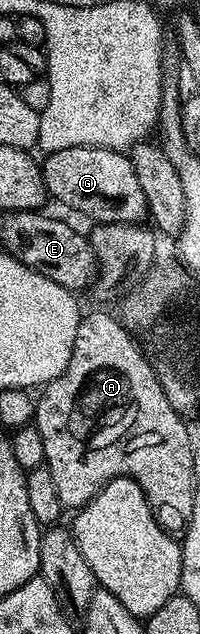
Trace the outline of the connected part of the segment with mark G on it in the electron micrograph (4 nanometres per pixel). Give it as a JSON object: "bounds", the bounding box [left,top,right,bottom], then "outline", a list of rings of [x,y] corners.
{"bounds":[40,146,147,223],"outline":[[[104,146],[70,147],[47,153],[40,165],[47,195],[60,205],[91,218],[91,223],[147,221],[144,192],[140,189],[140,180],[136,180],[134,165],[125,153]]]}

